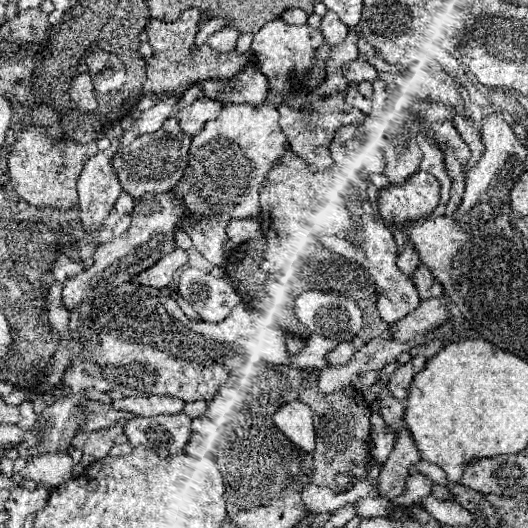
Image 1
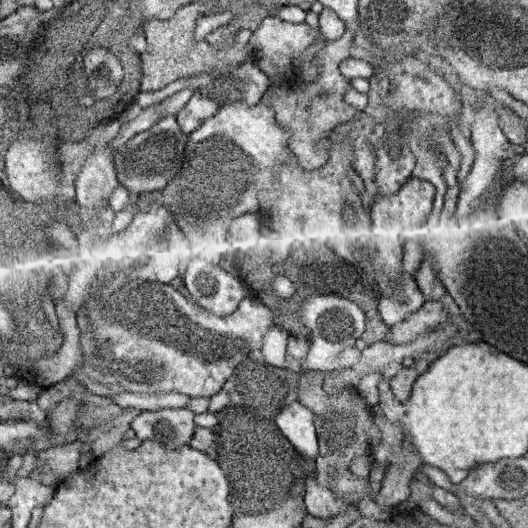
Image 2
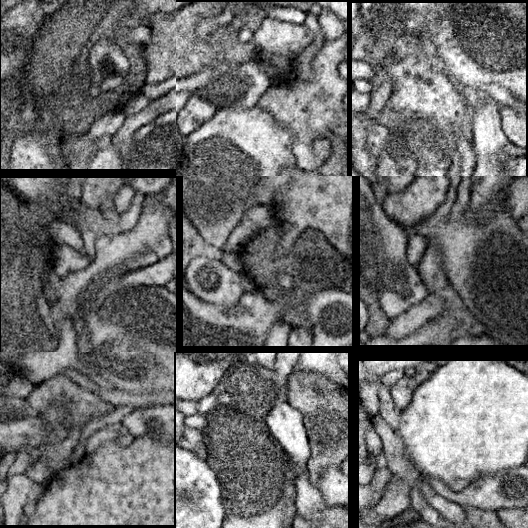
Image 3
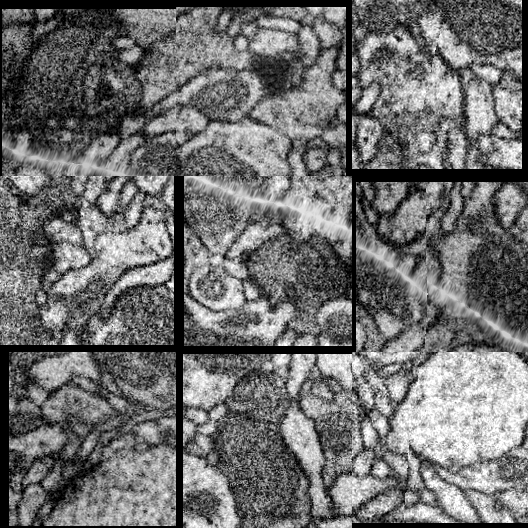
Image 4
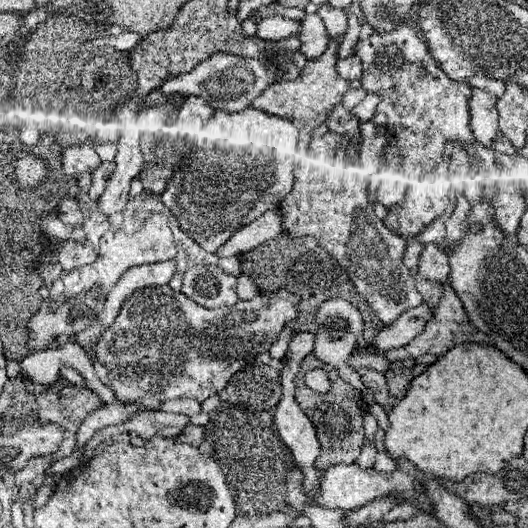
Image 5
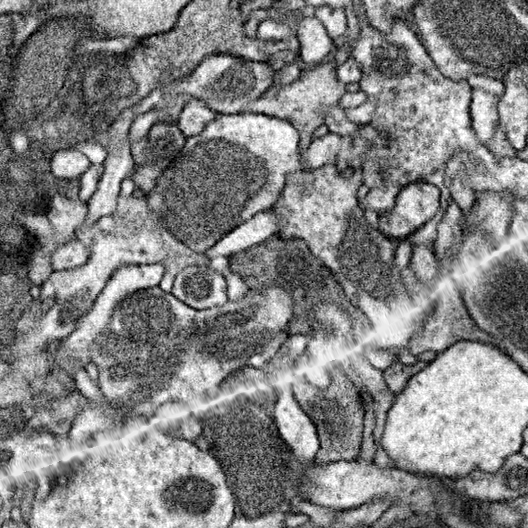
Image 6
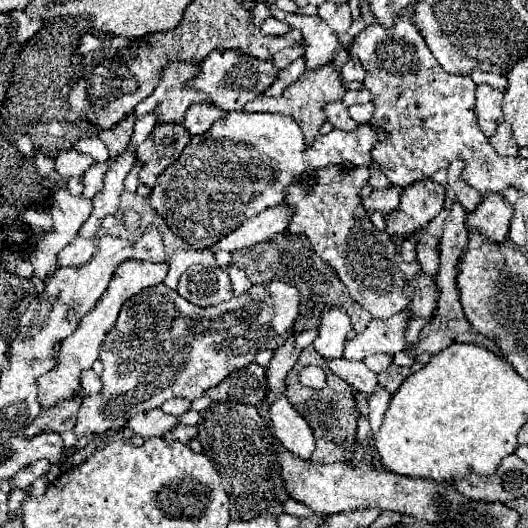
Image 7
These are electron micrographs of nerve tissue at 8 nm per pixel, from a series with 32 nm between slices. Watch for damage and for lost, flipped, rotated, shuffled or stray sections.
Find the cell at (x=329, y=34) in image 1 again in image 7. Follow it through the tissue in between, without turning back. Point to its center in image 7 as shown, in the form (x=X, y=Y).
(x=338, y=16)

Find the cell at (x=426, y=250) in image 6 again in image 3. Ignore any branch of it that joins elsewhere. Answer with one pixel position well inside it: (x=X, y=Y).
(x=431, y=268)

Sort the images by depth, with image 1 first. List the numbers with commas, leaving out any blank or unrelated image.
1, 2, 3, 4, 5, 6, 7

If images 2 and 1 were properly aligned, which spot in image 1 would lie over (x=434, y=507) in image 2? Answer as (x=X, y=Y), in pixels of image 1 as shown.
(x=431, y=504)

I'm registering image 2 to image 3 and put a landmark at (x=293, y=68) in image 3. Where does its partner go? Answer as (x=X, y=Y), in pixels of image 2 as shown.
(x=294, y=67)

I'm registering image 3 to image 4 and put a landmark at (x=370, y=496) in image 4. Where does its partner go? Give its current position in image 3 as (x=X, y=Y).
(x=373, y=502)

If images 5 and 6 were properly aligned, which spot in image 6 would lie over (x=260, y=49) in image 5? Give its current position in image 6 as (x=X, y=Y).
(x=260, y=51)

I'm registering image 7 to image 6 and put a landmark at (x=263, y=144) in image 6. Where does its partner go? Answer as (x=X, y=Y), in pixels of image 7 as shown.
(x=268, y=142)

